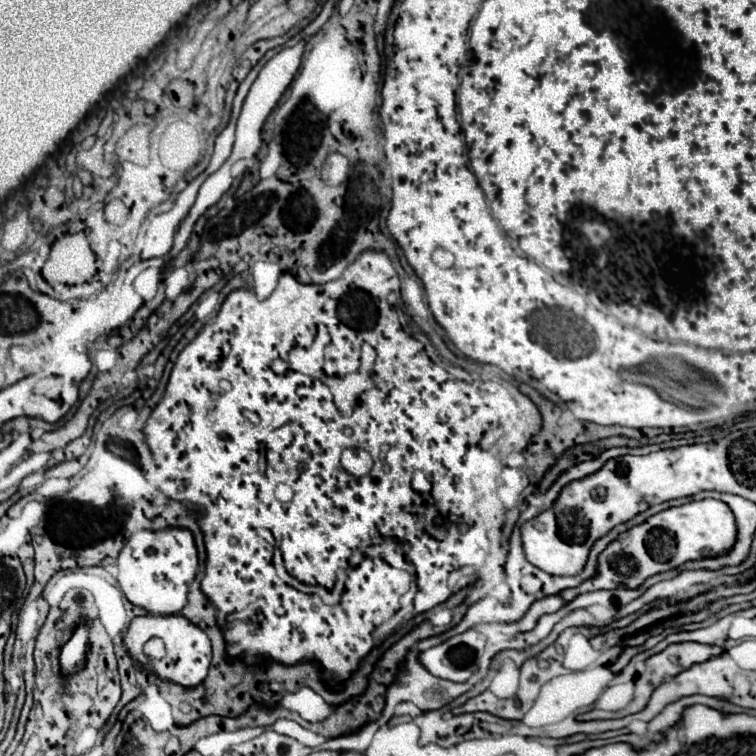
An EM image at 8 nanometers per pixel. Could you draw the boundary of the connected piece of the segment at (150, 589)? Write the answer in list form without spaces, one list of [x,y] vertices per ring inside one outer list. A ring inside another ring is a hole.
[[[166,528],[160,532],[136,532],[118,556],[118,582],[124,596],[152,614],[178,614],[186,604],[188,584],[196,576],[198,554],[188,530]]]

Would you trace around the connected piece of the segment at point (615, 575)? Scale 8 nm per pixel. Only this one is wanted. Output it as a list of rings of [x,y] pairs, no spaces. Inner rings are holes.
[[[698,500],[662,510],[644,524],[624,532],[598,558],[598,574],[584,582],[584,592],[638,588],[646,578],[678,568],[684,562],[728,554],[736,544],[736,518],[722,500]]]

